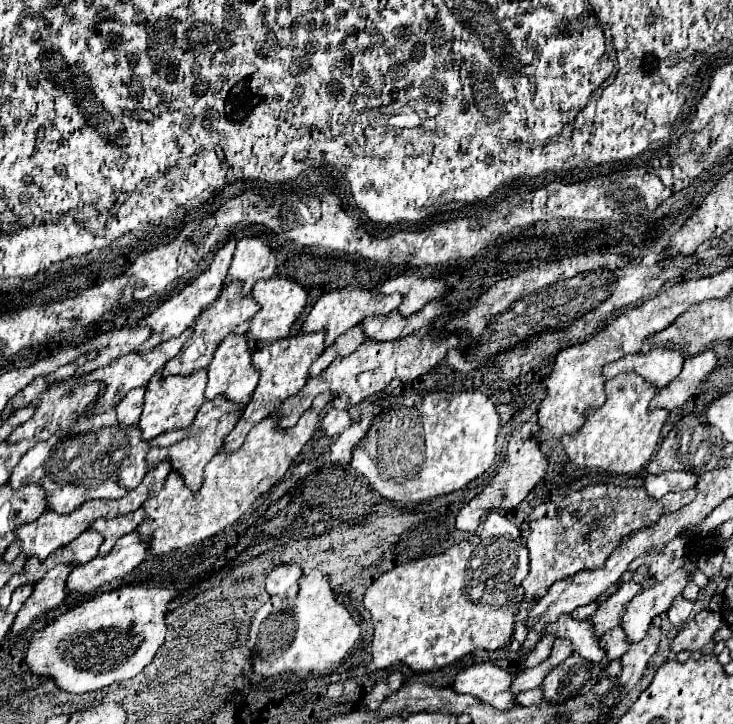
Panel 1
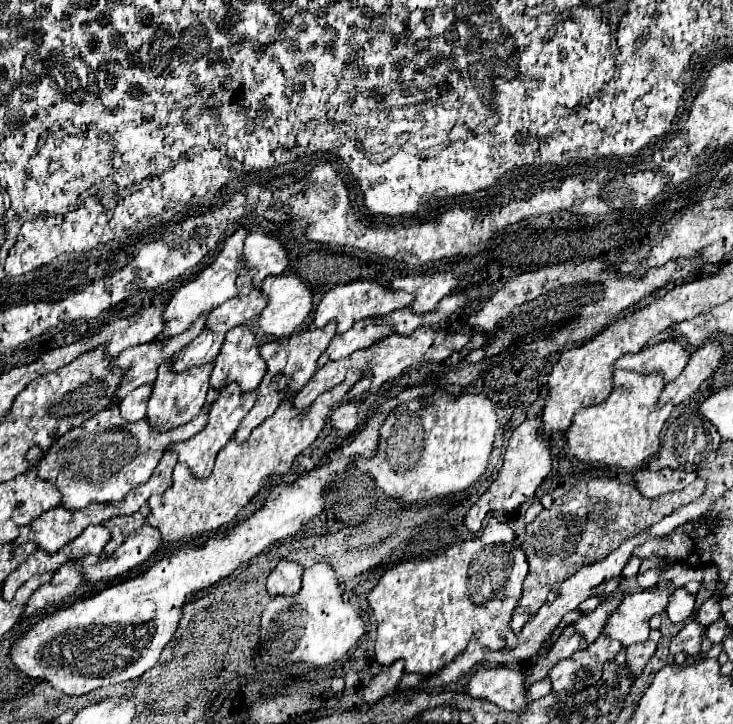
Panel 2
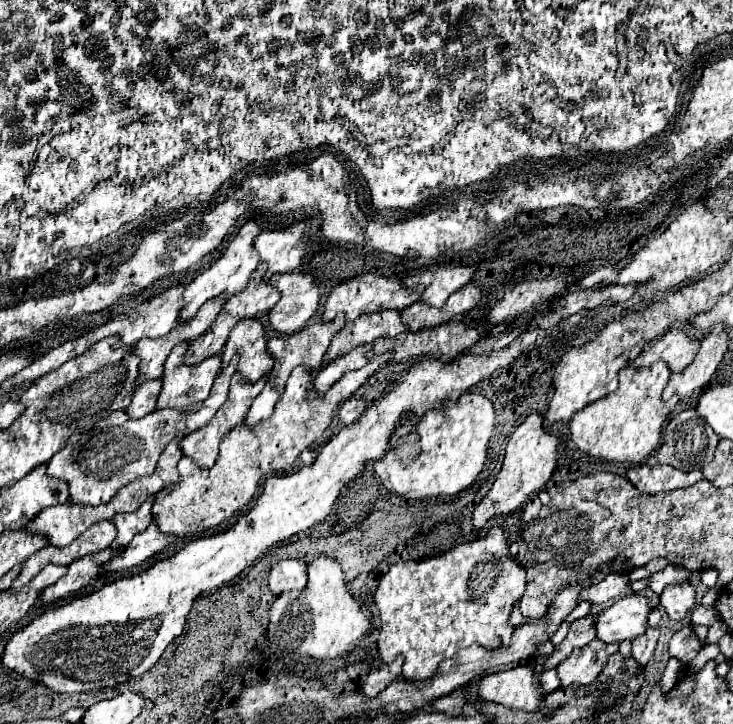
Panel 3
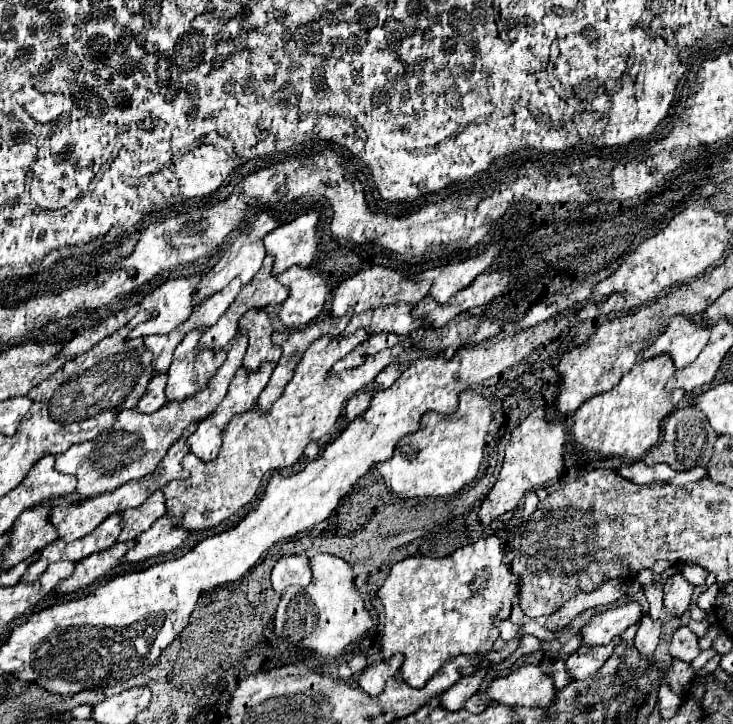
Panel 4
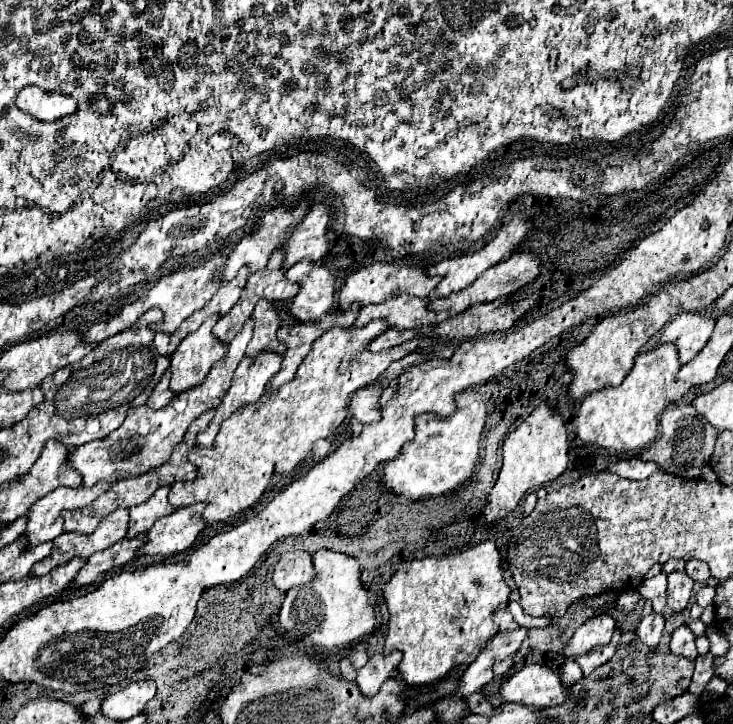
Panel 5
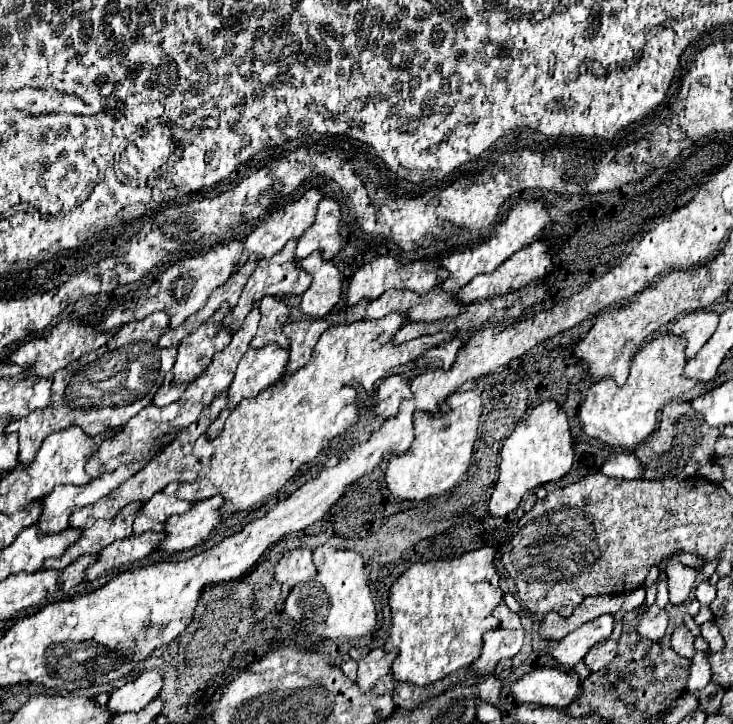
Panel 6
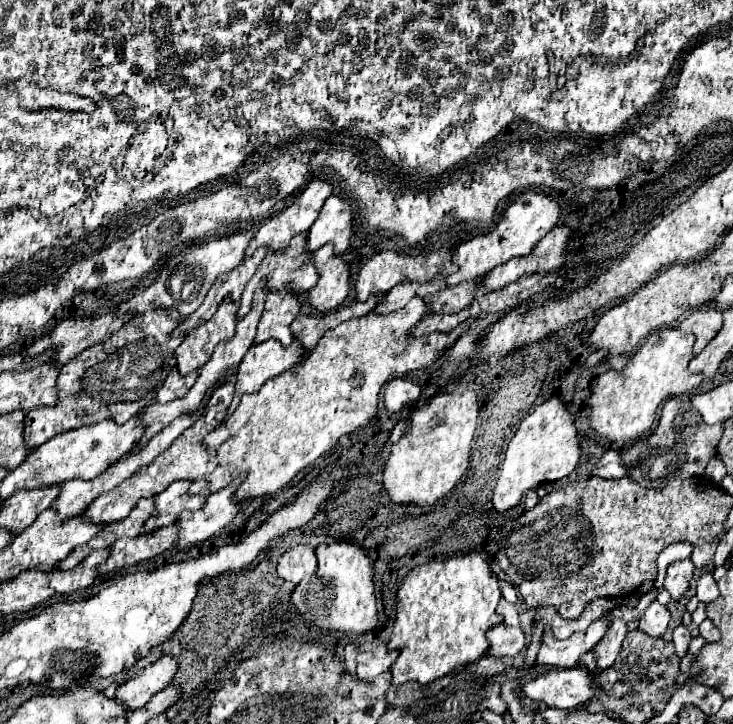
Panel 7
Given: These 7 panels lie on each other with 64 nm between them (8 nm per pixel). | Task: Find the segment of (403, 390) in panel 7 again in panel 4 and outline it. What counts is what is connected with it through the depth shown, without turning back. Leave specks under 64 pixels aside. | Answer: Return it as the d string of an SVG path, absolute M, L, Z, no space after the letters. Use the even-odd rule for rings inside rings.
M362 390L362 392L354 394L354 396L348 400L348 406L346 406L346 420L352 422L352 420L360 418L360 416L368 410L372 396L374 396L372 390Z

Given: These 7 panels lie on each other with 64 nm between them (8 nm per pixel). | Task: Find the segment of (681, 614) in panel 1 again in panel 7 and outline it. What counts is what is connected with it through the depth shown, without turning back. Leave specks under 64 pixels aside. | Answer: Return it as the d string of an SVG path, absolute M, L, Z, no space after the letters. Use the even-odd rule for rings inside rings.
M690 558L680 560L680 562L672 562L668 566L668 576L666 576L664 588L670 592L670 596L674 600L680 600L682 594L688 590L692 574L694 574L694 564Z

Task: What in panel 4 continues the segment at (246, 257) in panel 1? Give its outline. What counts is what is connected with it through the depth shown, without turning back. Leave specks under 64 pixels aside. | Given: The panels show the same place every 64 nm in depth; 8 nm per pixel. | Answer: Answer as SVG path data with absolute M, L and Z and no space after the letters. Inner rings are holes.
M308 210L300 218L276 228L264 240L268 254L276 256L274 274L286 272L290 266L310 266L318 252L316 228L320 224L320 212Z

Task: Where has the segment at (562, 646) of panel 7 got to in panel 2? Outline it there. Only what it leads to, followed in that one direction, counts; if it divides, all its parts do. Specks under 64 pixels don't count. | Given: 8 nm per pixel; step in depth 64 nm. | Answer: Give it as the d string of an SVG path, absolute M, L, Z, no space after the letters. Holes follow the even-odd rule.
M674 586L664 590L642 590L622 598L620 606L608 616L602 634L622 644L634 644L648 638L648 620L664 612Z

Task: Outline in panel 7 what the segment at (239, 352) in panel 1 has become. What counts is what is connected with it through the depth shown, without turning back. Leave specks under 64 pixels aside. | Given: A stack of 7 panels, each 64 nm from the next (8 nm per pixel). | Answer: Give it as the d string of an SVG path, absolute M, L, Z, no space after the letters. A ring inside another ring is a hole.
M268 292L266 306L262 312L262 320L258 324L258 334L256 334L256 344L266 342L270 338L280 340L284 346L290 346L294 336L290 332L292 320L300 314L302 302L296 292Z

